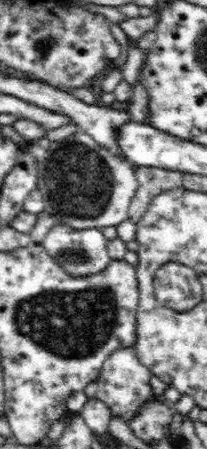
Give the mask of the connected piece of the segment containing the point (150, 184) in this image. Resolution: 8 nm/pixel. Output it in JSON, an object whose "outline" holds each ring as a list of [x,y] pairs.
{"outline":[[[141,167],[136,169],[136,178],[139,180],[136,196],[132,198],[132,204],[128,208],[128,216],[135,224],[145,214],[154,195],[175,187],[183,187],[183,173],[178,170]]]}

